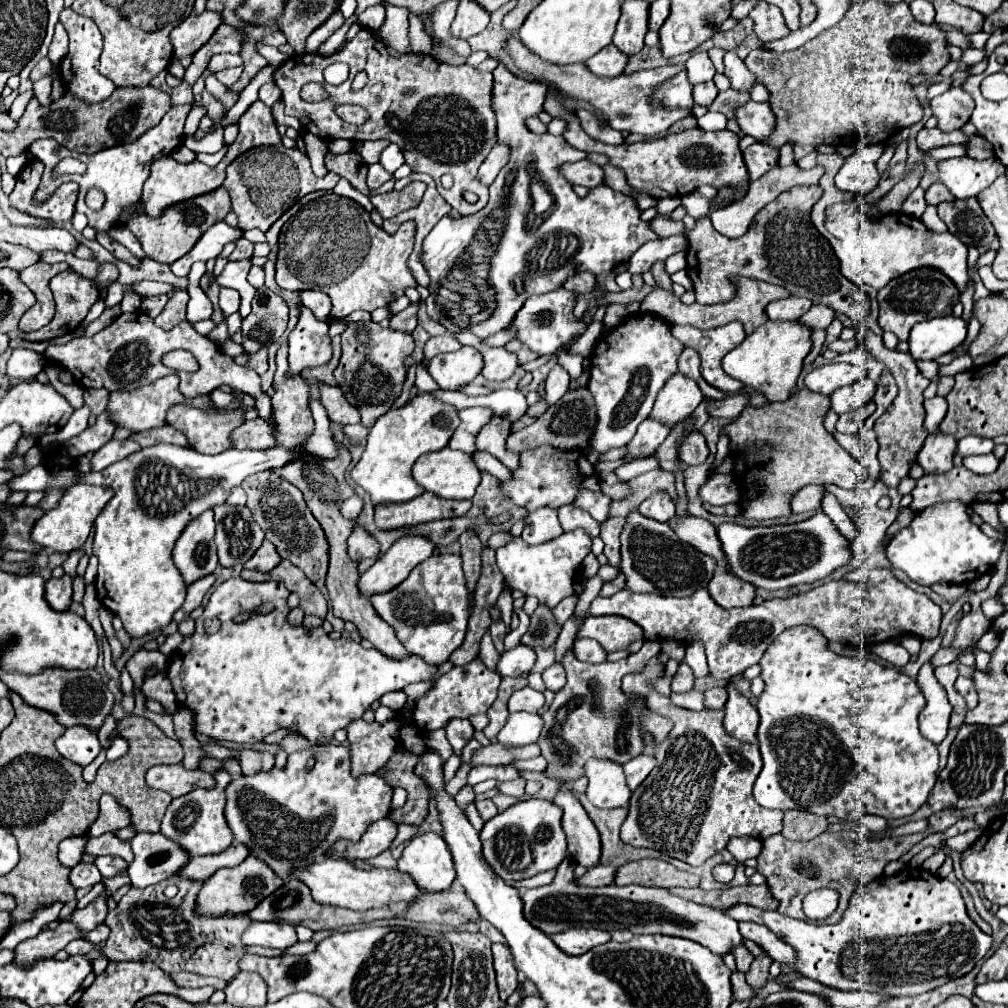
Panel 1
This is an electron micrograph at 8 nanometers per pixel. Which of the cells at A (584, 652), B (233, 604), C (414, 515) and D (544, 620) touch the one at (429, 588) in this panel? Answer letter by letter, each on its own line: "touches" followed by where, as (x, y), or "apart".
A: apart
B: touches (422, 658)
C: apart
D: apart

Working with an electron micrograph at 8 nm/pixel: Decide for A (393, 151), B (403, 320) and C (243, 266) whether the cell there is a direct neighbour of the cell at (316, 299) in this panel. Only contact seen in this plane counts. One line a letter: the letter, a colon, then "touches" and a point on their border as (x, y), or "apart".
A: apart
B: apart
C: apart

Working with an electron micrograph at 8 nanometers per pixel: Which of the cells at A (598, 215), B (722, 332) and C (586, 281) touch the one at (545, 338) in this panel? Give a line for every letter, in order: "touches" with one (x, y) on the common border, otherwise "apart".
A: touches (526, 299)
B: apart
C: touches (569, 290)

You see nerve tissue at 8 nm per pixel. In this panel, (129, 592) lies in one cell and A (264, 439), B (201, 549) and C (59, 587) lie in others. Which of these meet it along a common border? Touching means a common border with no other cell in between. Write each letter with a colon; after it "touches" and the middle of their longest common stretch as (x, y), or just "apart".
A: touches (252, 448)
B: touches (176, 541)
C: apart

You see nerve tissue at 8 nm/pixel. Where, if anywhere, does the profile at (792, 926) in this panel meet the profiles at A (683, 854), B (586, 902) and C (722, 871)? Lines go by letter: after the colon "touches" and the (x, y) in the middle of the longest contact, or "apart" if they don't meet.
A: apart
B: touches (730, 917)
C: apart

